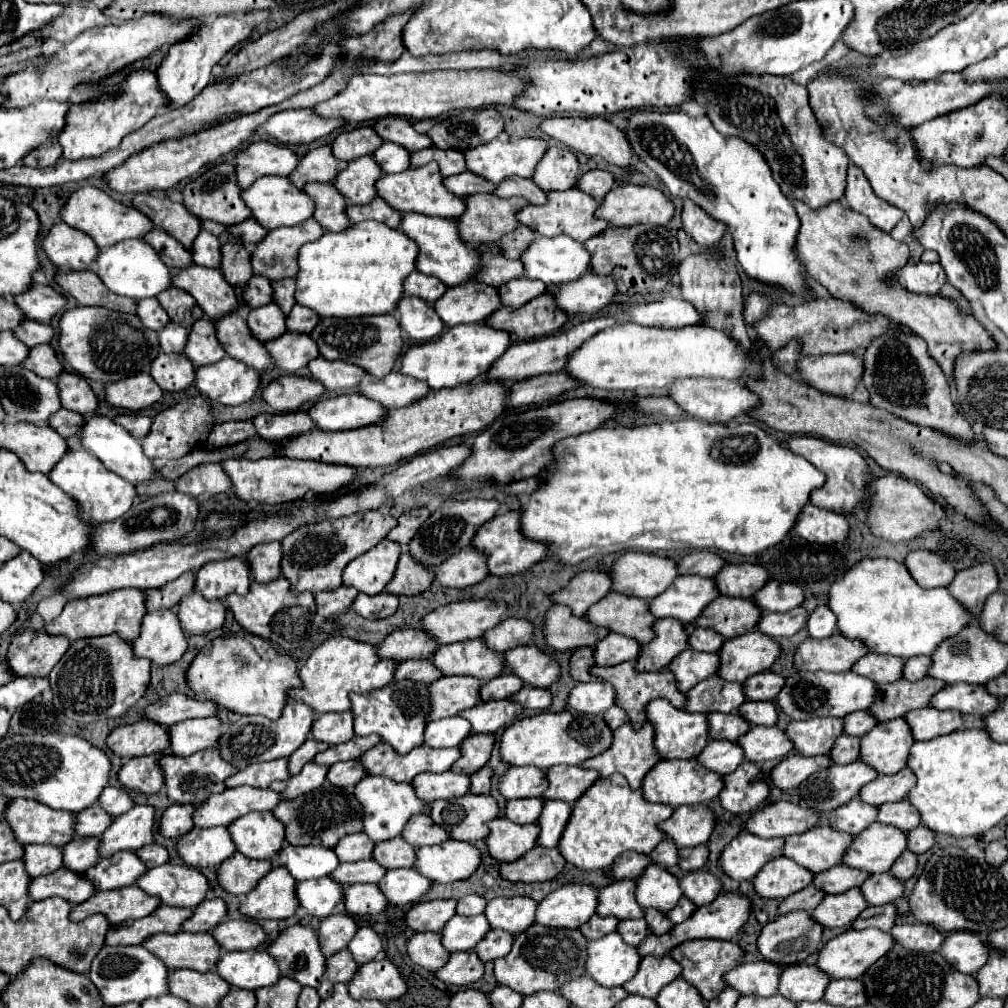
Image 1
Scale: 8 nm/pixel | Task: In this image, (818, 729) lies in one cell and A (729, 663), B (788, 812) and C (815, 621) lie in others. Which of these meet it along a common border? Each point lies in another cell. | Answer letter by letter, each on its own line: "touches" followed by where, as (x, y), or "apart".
A: apart
B: apart
C: apart

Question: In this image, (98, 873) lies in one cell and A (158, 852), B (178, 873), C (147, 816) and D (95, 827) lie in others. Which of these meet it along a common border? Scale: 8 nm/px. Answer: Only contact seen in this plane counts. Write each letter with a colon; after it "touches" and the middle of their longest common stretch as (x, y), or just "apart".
A: touches (142, 859)
B: touches (141, 875)
C: touches (117, 852)
D: apart

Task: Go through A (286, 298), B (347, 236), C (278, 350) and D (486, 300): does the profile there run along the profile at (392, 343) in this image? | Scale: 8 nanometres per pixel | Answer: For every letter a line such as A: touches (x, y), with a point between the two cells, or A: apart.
A: apart
B: touches (358, 315)
C: touches (316, 343)
D: apart

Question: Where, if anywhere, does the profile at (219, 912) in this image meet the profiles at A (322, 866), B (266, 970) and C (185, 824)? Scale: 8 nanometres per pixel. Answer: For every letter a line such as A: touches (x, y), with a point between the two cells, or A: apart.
A: apart
B: apart
C: apart

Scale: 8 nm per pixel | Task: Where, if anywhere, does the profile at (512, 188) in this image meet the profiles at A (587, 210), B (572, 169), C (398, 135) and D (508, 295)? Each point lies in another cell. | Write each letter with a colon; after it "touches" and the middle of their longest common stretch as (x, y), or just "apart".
A: touches (542, 203)
B: touches (538, 185)
C: apart
D: apart

